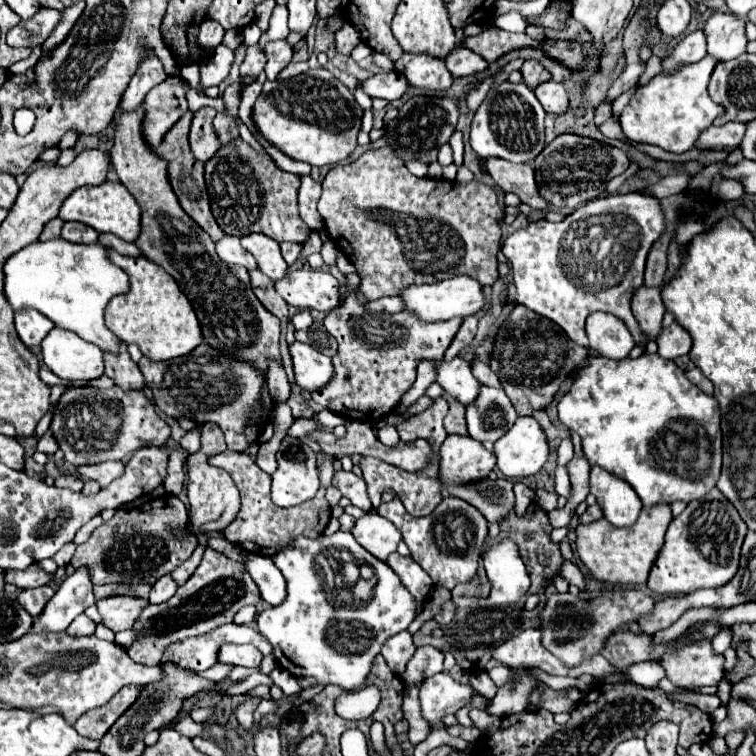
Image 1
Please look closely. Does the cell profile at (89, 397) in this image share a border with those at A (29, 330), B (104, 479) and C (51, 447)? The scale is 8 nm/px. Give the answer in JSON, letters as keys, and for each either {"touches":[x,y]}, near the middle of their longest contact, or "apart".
{"A":"apart","B":{"touches":[99,461]},"C":{"touches":[54,437]}}

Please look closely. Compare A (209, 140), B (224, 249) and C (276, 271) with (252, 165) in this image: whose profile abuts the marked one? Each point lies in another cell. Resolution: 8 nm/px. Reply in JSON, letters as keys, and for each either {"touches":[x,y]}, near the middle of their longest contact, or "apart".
{"A":{"touches":[213,155]},"B":{"touches":[232,235]},"C":{"touches":[264,235]}}

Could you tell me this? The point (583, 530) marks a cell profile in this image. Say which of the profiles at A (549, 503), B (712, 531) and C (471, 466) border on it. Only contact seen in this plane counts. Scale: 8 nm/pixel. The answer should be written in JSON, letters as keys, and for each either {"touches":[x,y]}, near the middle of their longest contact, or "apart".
{"A":"apart","B":{"touches":[659,553]},"C":"apart"}

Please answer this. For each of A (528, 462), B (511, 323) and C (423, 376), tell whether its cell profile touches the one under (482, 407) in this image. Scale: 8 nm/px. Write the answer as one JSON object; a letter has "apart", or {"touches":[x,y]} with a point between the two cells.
{"A":{"touches":[507,431]},"B":{"touches":[511,400]},"C":"apart"}

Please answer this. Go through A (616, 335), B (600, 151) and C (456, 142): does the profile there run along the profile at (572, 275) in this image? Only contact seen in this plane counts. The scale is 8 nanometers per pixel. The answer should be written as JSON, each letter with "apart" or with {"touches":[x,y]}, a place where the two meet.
{"A":{"touches":[616,317]},"B":{"touches":[589,201]},"C":"apart"}

